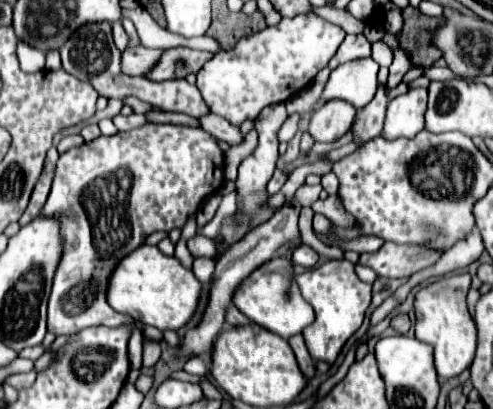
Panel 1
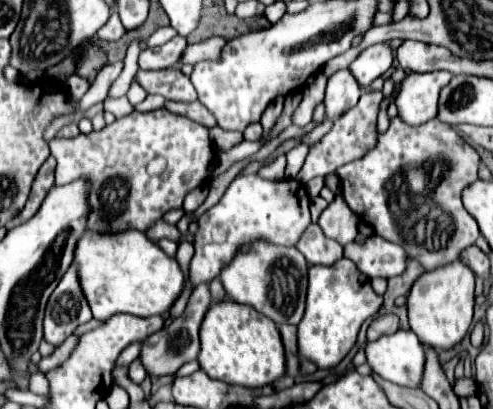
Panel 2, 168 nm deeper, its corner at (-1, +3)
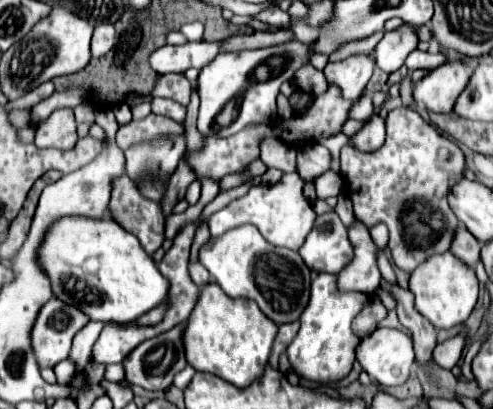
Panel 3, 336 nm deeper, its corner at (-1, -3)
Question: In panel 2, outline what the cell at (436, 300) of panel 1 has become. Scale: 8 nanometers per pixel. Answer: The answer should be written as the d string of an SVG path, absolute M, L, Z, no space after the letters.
M461 260L421 274L407 298L411 330L421 342L437 352L453 350L469 332L475 305L475 274Z

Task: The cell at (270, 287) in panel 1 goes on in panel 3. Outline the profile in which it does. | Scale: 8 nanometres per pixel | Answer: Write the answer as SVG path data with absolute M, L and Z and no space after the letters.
M237 226L227 230L221 238L211 238L199 248L199 262L227 296L255 300L261 312L277 326L299 320L309 302L309 268L299 252L265 242L255 226Z

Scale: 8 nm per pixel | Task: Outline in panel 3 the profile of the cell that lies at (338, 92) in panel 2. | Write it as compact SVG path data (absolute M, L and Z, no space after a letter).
M355 54L339 62L331 62L325 66L325 78L333 84L337 84L345 98L355 100L363 94L371 74L375 68L375 56L371 54Z

